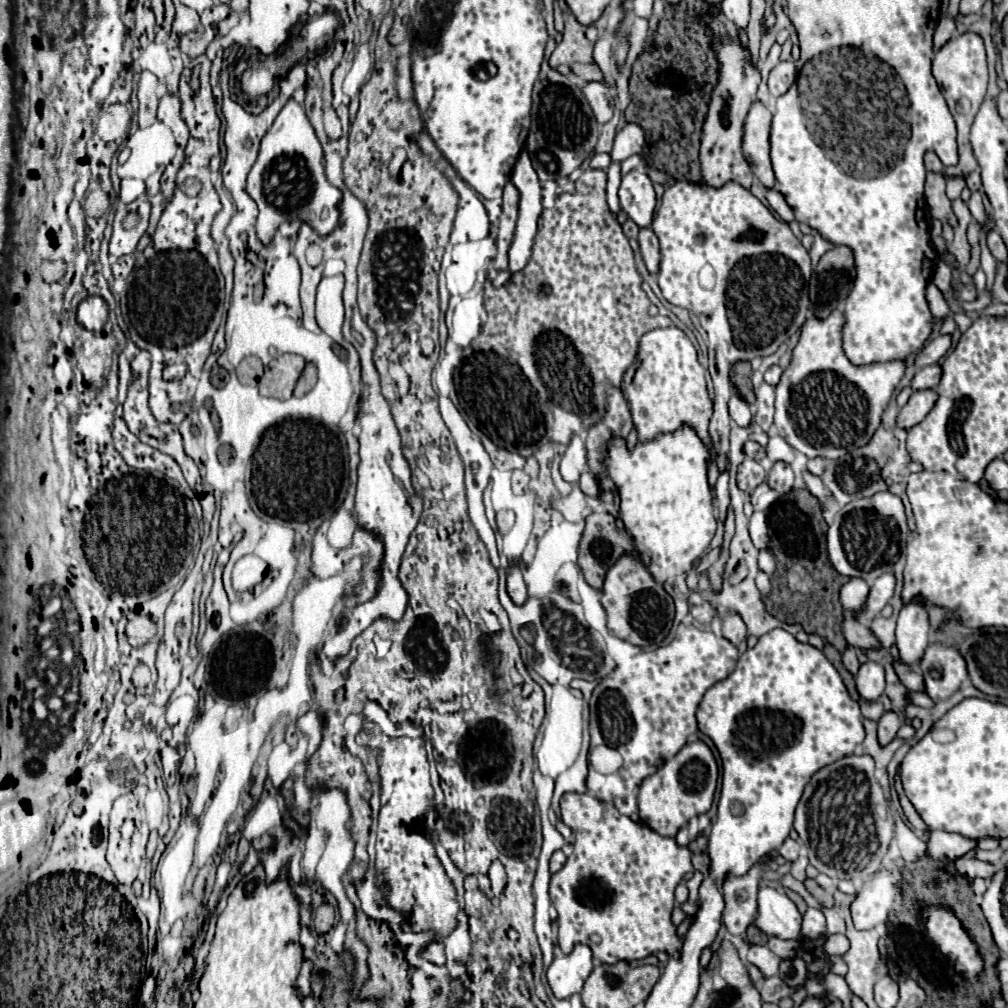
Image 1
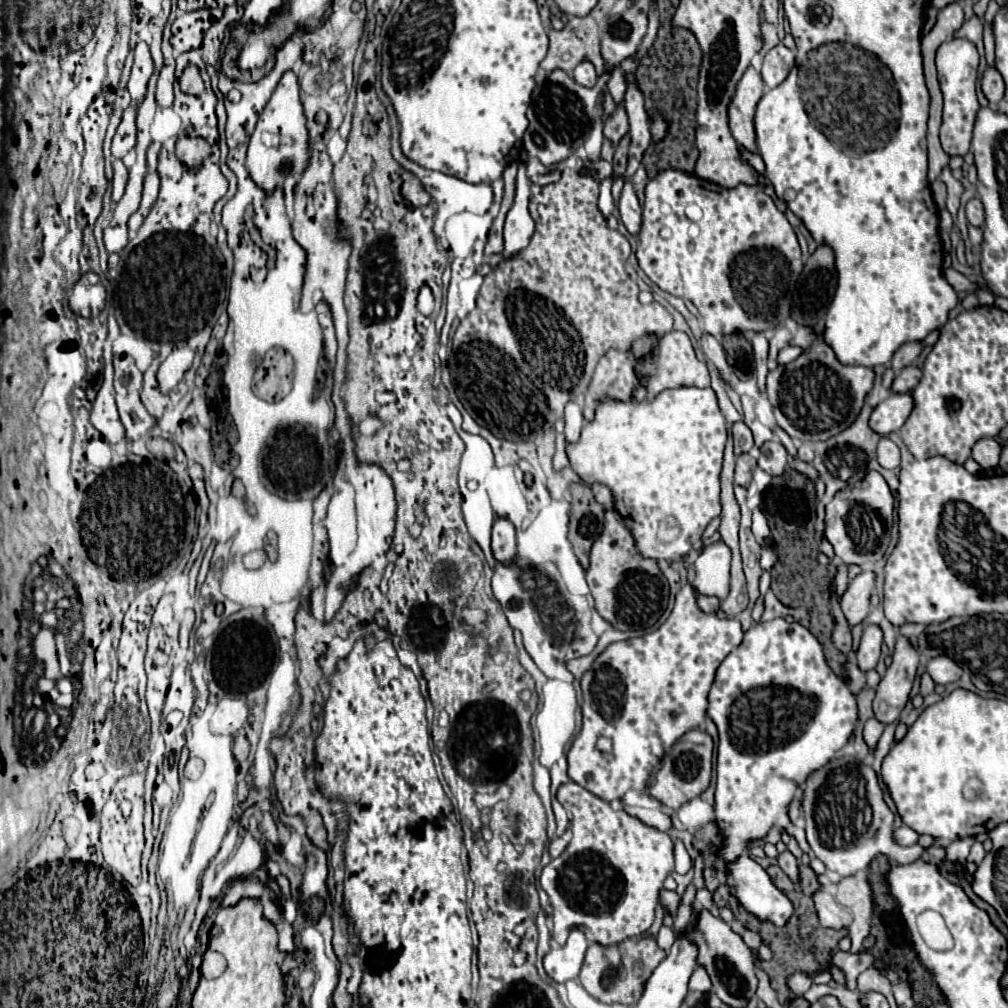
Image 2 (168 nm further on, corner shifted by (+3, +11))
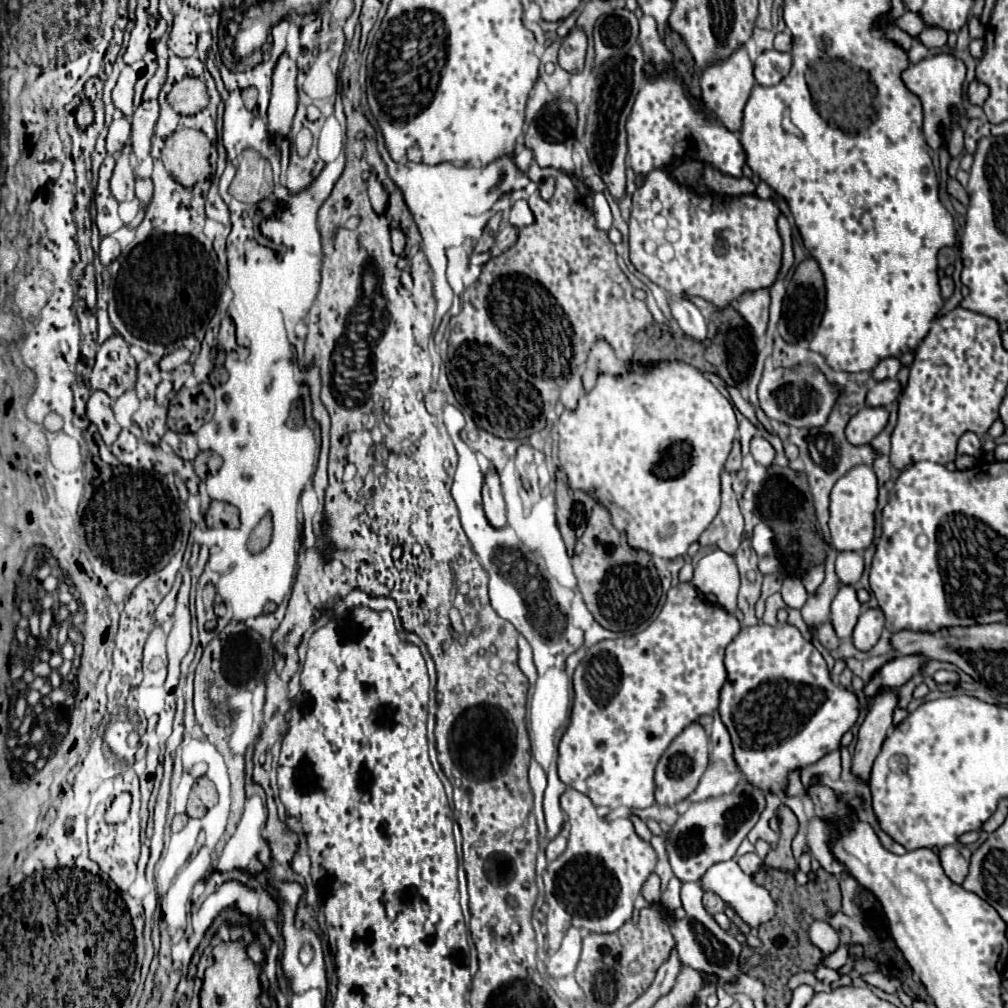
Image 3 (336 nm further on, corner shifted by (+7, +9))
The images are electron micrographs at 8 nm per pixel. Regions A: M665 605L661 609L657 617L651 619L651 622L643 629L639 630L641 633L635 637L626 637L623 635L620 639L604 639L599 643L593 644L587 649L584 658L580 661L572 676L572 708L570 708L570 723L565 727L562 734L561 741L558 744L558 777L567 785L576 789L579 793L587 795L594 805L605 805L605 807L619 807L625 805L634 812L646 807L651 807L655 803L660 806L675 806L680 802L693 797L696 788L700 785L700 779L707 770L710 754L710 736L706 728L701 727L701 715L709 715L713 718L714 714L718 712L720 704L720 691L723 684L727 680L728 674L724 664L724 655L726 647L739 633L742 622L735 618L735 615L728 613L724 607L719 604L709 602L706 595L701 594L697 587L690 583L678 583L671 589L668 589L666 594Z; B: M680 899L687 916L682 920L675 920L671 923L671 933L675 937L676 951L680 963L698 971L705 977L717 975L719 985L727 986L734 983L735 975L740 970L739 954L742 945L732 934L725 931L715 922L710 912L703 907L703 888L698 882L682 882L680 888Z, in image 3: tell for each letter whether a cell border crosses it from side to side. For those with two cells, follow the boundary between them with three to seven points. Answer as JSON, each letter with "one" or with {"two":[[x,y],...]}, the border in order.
{"A":{"two":[[700,721],[695,719],[691,722],[658,758],[653,776],[656,802]]},"B":"one"}

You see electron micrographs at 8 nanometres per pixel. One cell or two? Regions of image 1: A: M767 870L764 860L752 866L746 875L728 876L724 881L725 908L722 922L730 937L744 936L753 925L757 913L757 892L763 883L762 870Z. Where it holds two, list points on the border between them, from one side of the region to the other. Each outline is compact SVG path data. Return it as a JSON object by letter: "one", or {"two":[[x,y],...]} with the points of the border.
{"A":"one"}

